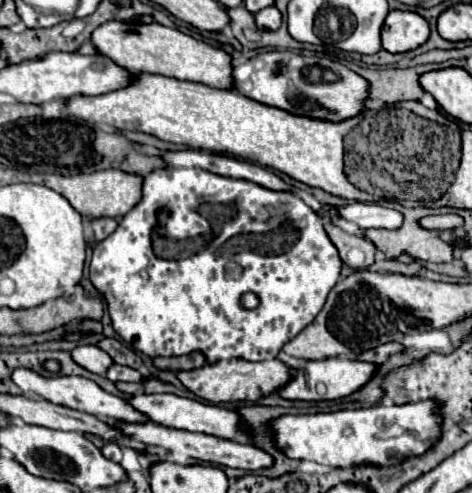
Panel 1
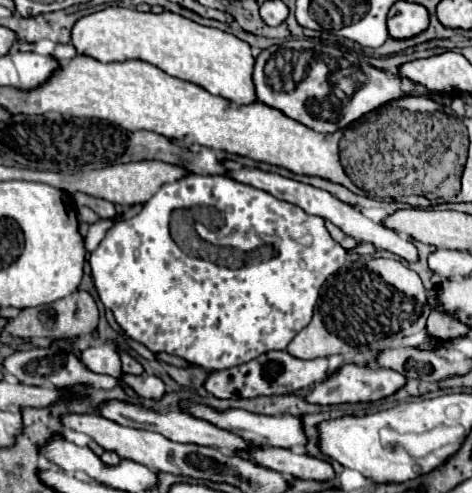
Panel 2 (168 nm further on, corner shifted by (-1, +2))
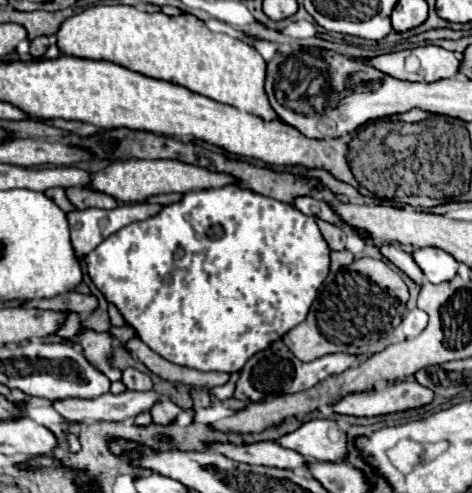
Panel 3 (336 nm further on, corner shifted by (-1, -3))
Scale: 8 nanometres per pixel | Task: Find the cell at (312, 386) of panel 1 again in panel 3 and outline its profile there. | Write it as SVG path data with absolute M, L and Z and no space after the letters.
M403 380L383 390L351 394L341 402L337 402L333 410L339 414L371 418L371 416L383 416L383 414L395 414L411 408L421 408L425 404L431 404L433 398L435 394L431 392L431 388L423 388L415 380Z

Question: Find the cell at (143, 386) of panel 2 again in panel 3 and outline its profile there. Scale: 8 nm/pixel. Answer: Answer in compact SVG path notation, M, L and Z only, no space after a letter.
M169 398L157 402L153 408L151 408L151 416L153 416L153 422L155 424L171 424L177 420L177 416L181 414L181 408L171 402Z

